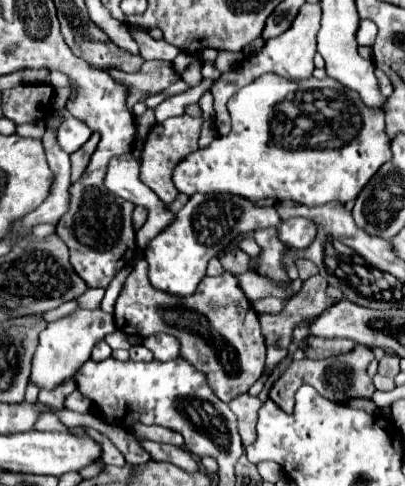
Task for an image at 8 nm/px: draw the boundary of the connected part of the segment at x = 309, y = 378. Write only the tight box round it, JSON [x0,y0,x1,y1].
[269,344,375,414]

